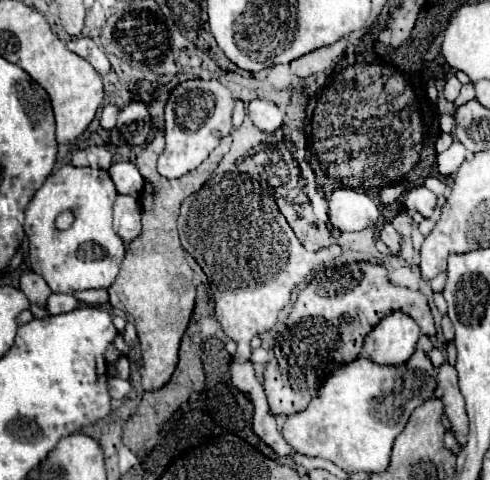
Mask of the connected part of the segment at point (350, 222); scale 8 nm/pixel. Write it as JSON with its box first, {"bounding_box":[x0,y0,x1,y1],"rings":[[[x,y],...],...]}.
{"bounding_box":[329,188,379,232],"rings":[[[337,188],[329,198],[329,220],[341,232],[363,230],[379,218],[377,202],[363,190]]]}

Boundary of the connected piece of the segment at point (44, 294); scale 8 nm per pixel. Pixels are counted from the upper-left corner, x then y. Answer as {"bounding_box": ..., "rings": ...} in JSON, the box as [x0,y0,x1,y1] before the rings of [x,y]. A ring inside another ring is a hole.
{"bounding_box":[21,272,51,308],"rings":[[[25,272],[21,276],[21,290],[31,304],[37,304],[41,308],[47,306],[47,298],[51,296],[51,288],[47,288],[47,282],[35,272]]]}

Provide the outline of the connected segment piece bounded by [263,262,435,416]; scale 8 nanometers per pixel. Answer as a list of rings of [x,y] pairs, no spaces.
[[[353,262],[339,268],[317,272],[311,282],[299,290],[293,310],[287,318],[291,338],[283,338],[273,348],[273,360],[267,362],[263,372],[263,388],[267,394],[269,410],[273,416],[291,416],[303,412],[319,392],[325,372],[317,372],[319,364],[331,360],[349,364],[361,356],[363,340],[383,316],[391,310],[401,310],[411,316],[425,336],[435,336],[435,324],[427,298],[419,290],[409,290],[389,282],[387,270],[371,262]]]

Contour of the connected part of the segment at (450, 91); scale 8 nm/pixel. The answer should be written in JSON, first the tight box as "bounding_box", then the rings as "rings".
{"bounding_box":[443,76,461,102],"rings":[[[451,76],[451,78],[447,80],[447,84],[445,84],[443,94],[445,94],[445,98],[447,98],[449,102],[455,102],[457,96],[459,96],[459,92],[461,92],[461,82],[457,80],[457,76]]]}

